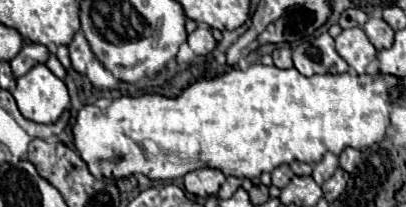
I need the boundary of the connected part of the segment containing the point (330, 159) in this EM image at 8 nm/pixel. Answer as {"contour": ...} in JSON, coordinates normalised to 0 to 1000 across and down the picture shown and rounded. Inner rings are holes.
{"contour":[[[805,734],[796,754],[796,773],[771,802],[768,860],[776,874],[800,874],[810,850],[820,850],[825,812],[830,812],[830,754],[815,744],[815,734]]]}

